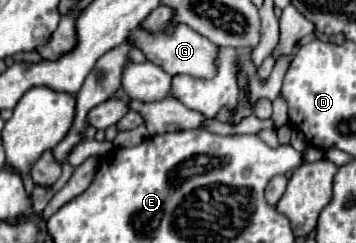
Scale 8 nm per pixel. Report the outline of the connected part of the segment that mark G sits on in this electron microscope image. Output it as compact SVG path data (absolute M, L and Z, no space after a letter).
M141 25L137 29L133 29L127 37L127 41L133 47L139 47L145 55L147 61L159 65L161 69L165 69L169 75L179 75L179 73L187 73L191 77L199 77L199 79L209 79L215 73L215 57L217 57L217 45L213 45L209 39L201 37L197 31L189 29L187 25L175 25L171 33L165 31L157 31L151 33L147 29L143 29Z

